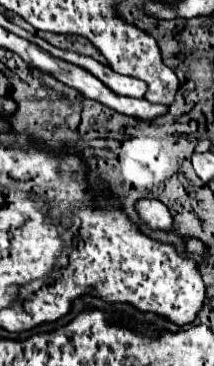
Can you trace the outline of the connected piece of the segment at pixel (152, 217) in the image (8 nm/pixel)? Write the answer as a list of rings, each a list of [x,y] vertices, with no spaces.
[[[138,199],[136,201],[136,213],[152,229],[166,231],[166,229],[174,227],[174,217],[170,215],[168,207],[158,199],[156,201],[154,199]]]

